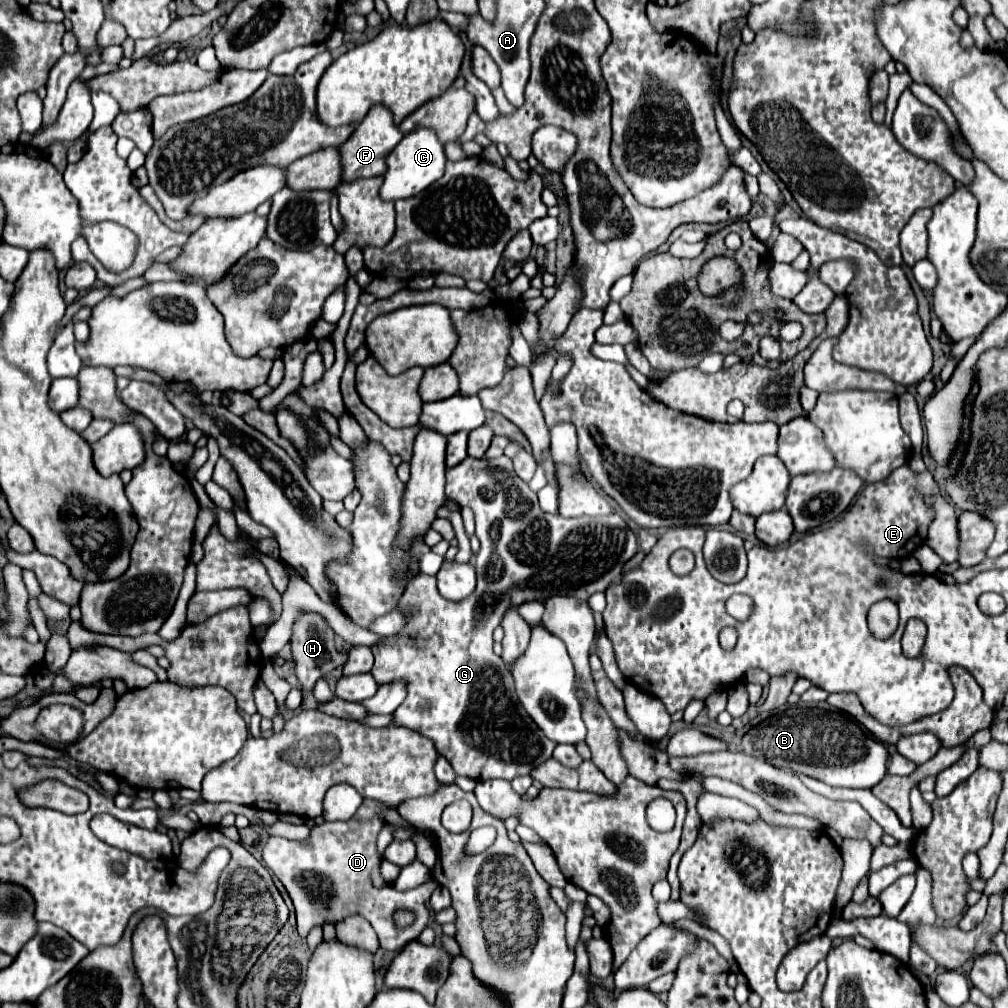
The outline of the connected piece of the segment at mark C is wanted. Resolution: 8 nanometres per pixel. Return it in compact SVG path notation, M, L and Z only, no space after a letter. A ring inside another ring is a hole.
M416 129L402 137L402 141L394 147L394 151L388 155L384 183L380 187L380 199L382 201L398 201L398 199L410 199L430 187L434 181L438 181L444 175L446 155L444 145L438 141L436 133L432 129Z

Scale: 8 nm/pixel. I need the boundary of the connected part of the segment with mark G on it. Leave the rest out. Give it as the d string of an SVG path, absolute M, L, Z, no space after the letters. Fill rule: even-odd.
M506 455L498 459L466 457L460 465L448 469L446 497L456 499L460 507L472 507L476 515L476 535L482 545L476 561L476 591L470 597L454 603L441 597L435 576L419 573L410 581L398 603L398 611L408 613L406 625L400 633L372 645L374 667L370 673L378 685L382 685L382 681L394 679L408 681L408 697L394 711L392 725L410 727L430 737L438 751L448 759L456 775L470 777L474 781L512 781L518 775L528 775L534 767L550 759L556 743L550 741L536 727L536 723L532 723L524 707L520 707L512 675L504 659L492 651L492 631L500 625L500 619L508 607L516 607L524 601L542 601L552 593L588 599L592 593L604 591L622 575L624 563L636 555L638 539L620 515L564 519L560 515L544 513L538 507L536 493L530 491L530 487L520 477L516 477L512 461ZM488 527L498 527L496 541L488 541Z

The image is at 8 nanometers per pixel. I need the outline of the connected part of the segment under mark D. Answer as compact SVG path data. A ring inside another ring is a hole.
M364 801L352 819L322 823L312 829L312 837L306 841L270 837L264 843L264 863L286 887L296 909L298 933L302 937L306 937L314 925L322 925L324 921L336 923L348 917L350 913L360 913L370 921L372 929L380 939L382 949L400 951L406 943L414 941L426 927L430 919L426 903L438 883L430 879L412 891L398 893L392 885L382 879L380 863L384 859L376 851L376 837L386 823L384 817L380 817L378 813L382 809L386 809L386 805ZM398 909L414 913L412 925L398 927L394 923L394 911Z

